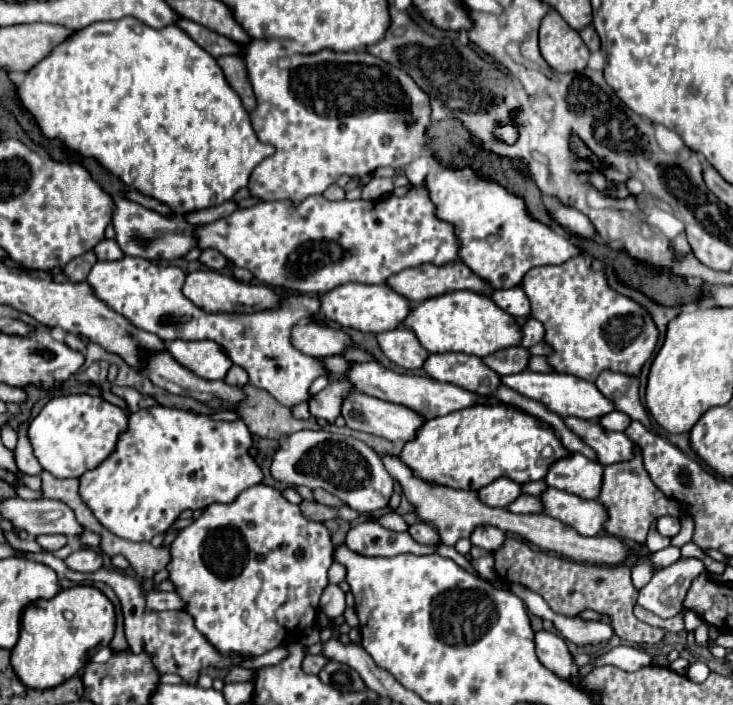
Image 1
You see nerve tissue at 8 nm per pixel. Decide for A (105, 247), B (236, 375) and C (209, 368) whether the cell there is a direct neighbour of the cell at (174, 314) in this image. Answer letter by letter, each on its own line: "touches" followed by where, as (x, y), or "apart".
A: touches (111, 260)
B: touches (244, 369)
C: touches (207, 339)

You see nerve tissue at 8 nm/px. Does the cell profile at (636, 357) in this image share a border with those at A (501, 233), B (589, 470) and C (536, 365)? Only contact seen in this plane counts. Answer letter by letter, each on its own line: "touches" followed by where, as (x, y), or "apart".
A: touches (547, 265)
B: apart
C: touches (549, 363)

